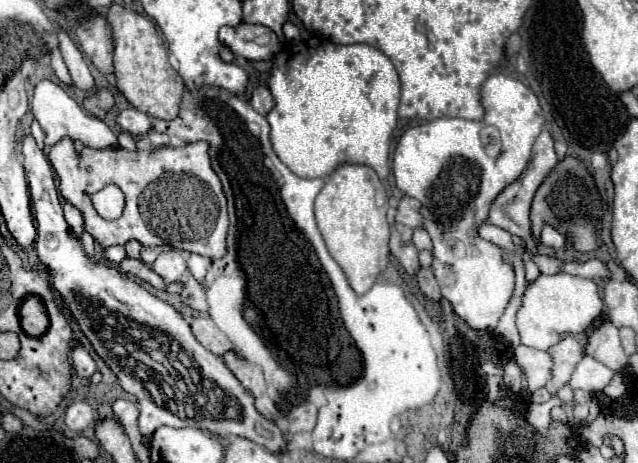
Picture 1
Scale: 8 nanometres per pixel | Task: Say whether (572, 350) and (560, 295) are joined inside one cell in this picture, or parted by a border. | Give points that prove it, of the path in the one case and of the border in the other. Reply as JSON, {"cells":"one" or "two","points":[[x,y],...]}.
{"cells":"two","points":[[547,352],[553,345],[556,345],[564,336],[567,336],[568,334],[579,337]]}

